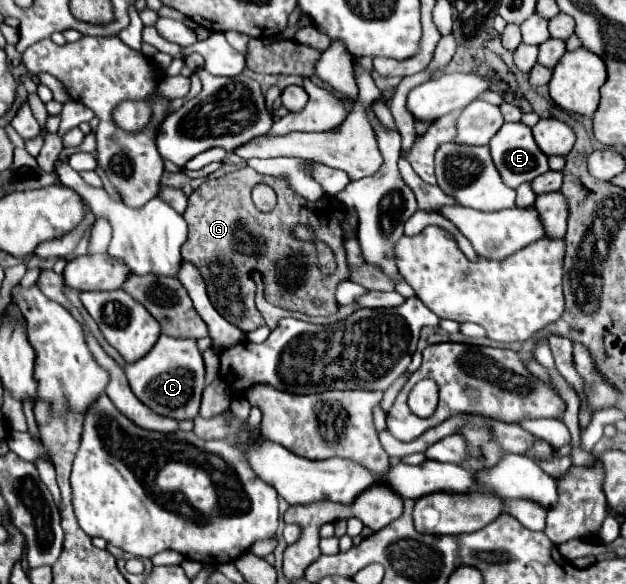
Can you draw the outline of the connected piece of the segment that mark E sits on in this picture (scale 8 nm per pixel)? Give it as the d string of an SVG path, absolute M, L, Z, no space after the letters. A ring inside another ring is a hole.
M504 123L490 141L490 153L504 183L512 189L550 169L548 157L540 151L532 129L524 123Z

